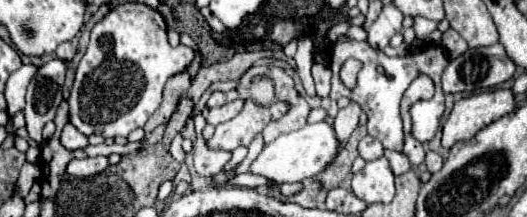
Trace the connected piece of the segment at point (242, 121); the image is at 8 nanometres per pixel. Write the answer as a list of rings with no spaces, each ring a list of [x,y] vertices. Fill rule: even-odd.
[[[246,100],[244,108],[238,116],[216,126],[216,132],[208,140],[208,146],[216,148],[216,150],[228,150],[228,152],[236,150],[240,144],[248,146],[252,142],[252,138],[272,118],[280,118],[286,110],[288,110],[288,106],[282,102],[272,104],[272,106],[260,106],[260,104],[254,104],[252,100]]]

